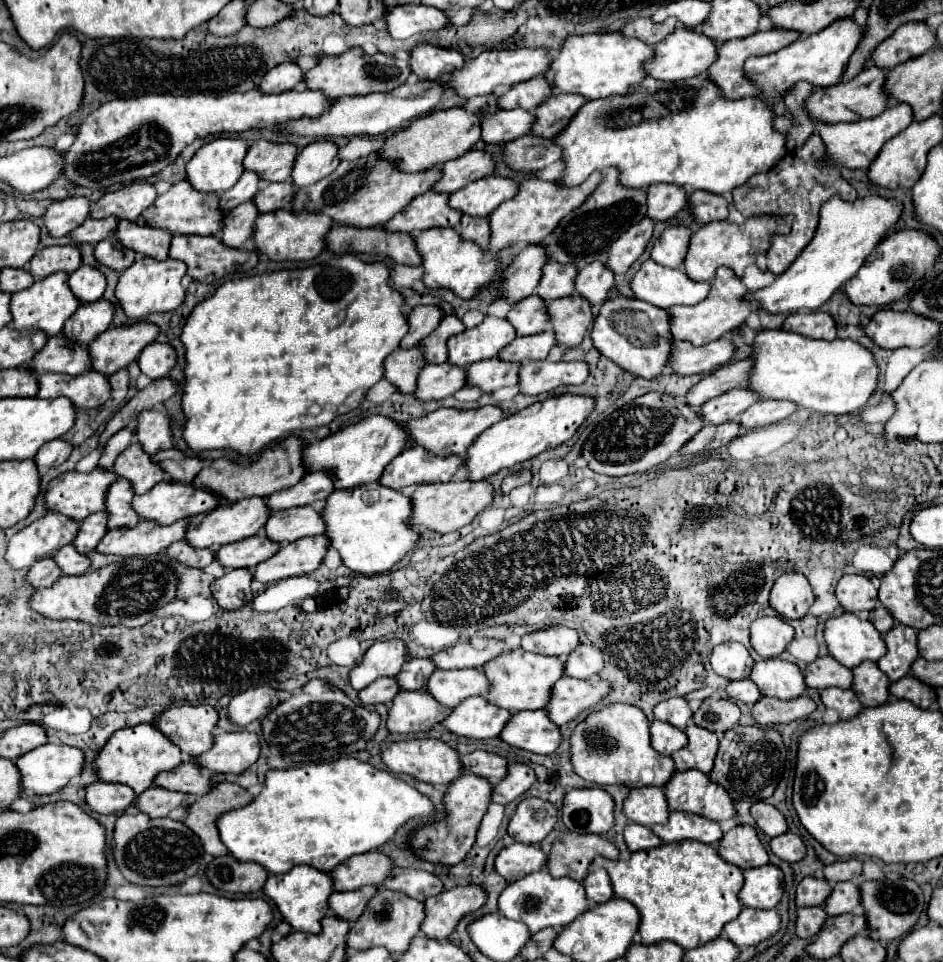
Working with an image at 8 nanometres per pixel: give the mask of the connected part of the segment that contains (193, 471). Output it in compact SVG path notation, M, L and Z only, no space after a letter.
M172 448L172 450L160 450L152 456L156 464L160 464L166 472L166 478L176 482L192 482L196 474L202 470L204 460L198 456L186 456L184 452Z

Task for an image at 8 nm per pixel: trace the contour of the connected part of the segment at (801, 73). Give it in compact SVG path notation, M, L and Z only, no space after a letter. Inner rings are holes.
M840 18L816 34L800 36L796 42L774 54L750 56L744 70L746 76L752 78L752 82L756 82L756 86L762 90L762 98L768 102L768 106L774 108L774 104L778 104L782 96L800 80L810 82L814 88L828 88L838 84L842 80L844 66L848 64L862 38L864 28L854 18Z

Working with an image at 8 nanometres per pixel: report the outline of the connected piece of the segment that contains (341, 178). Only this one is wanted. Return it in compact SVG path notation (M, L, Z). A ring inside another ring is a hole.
M376 150L364 158L354 162L340 162L340 166L320 182L300 188L294 198L294 210L310 210L310 212L324 212L334 222L356 226L356 228L370 228L386 224L394 214L402 212L418 194L430 190L442 176L440 164L428 168L426 172L402 172L392 164L392 160L382 158Z

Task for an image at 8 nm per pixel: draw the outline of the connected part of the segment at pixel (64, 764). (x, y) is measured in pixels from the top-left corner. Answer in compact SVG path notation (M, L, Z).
M42 744L16 760L20 770L20 784L24 792L54 794L64 788L70 778L82 770L84 756L78 748L64 744Z

